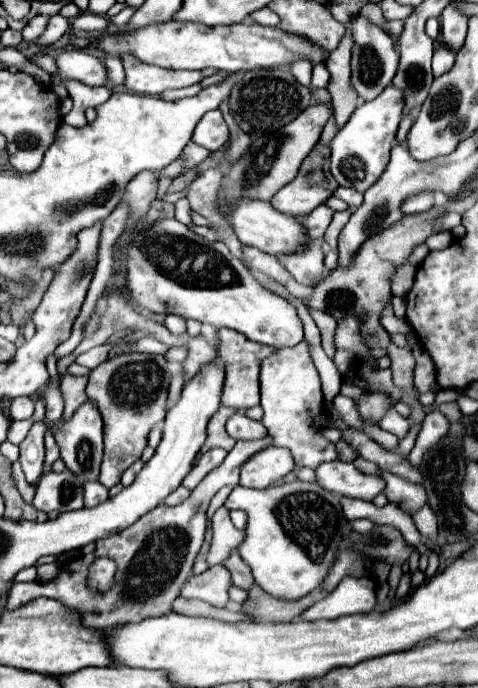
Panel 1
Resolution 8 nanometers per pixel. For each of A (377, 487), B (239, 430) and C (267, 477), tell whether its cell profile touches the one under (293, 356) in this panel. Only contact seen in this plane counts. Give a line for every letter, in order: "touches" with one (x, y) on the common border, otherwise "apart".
A: touches (326, 461)
B: touches (265, 426)
C: touches (288, 451)

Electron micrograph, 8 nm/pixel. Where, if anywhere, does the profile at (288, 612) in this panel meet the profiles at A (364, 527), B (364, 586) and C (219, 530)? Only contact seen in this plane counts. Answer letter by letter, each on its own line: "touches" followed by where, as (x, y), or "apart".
A: apart
B: touches (312, 605)
C: apart

